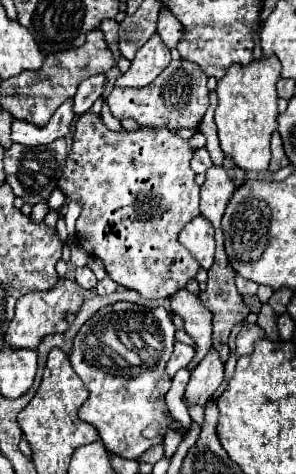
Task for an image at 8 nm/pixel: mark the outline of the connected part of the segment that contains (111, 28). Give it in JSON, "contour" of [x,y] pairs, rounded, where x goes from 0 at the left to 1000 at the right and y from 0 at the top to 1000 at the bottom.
{"contour":[[[385,40],[345,44],[345,49],[338,49],[338,61],[351,65],[351,74],[358,74],[358,91],[365,91],[365,95],[399,91],[399,61],[405,61],[405,53],[399,53]]]}

